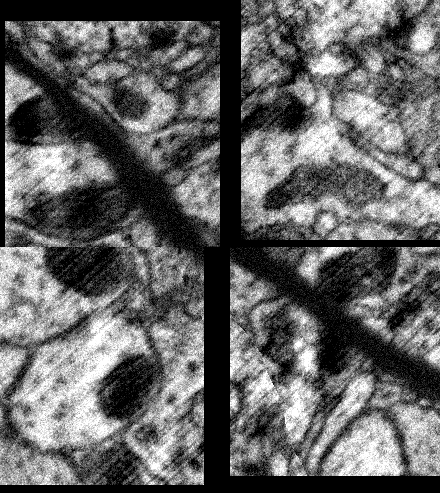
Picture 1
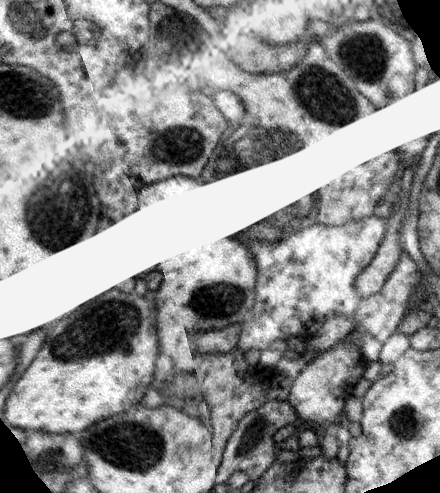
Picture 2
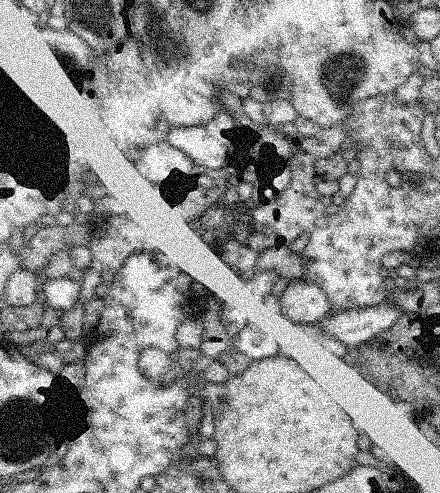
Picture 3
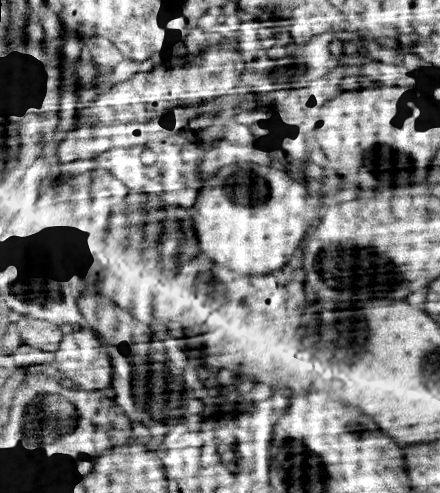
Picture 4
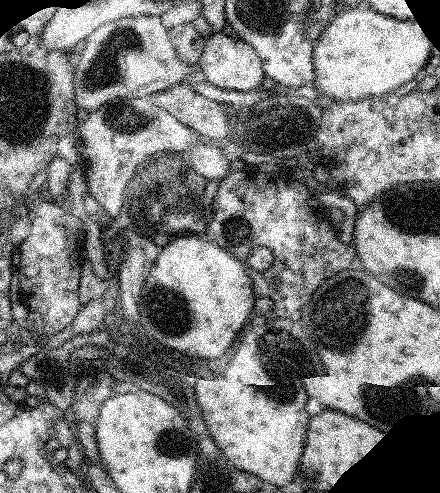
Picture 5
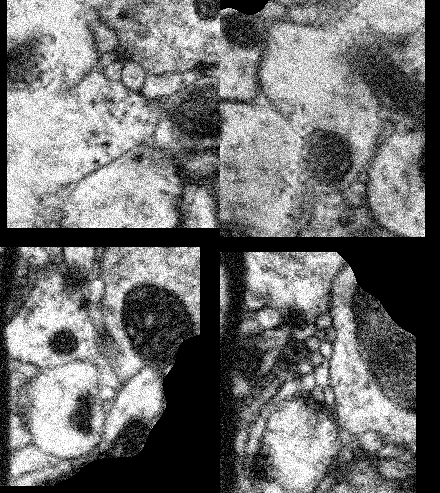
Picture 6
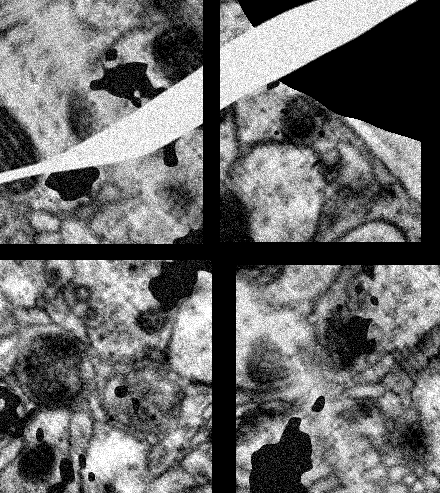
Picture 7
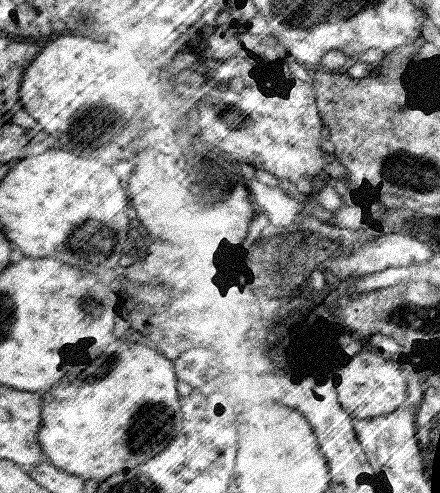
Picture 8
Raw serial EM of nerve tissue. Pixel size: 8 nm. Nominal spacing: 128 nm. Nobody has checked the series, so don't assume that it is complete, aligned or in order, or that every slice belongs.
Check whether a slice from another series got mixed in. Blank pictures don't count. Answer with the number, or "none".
3

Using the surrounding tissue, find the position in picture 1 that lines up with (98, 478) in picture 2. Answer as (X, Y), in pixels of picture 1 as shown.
(9, 95)

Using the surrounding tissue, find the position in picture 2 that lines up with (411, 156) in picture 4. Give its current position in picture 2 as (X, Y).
(122, 463)

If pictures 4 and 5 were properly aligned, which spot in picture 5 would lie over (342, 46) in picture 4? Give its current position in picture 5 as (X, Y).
(57, 457)

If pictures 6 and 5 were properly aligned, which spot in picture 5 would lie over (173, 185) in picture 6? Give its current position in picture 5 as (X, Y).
(312, 65)

